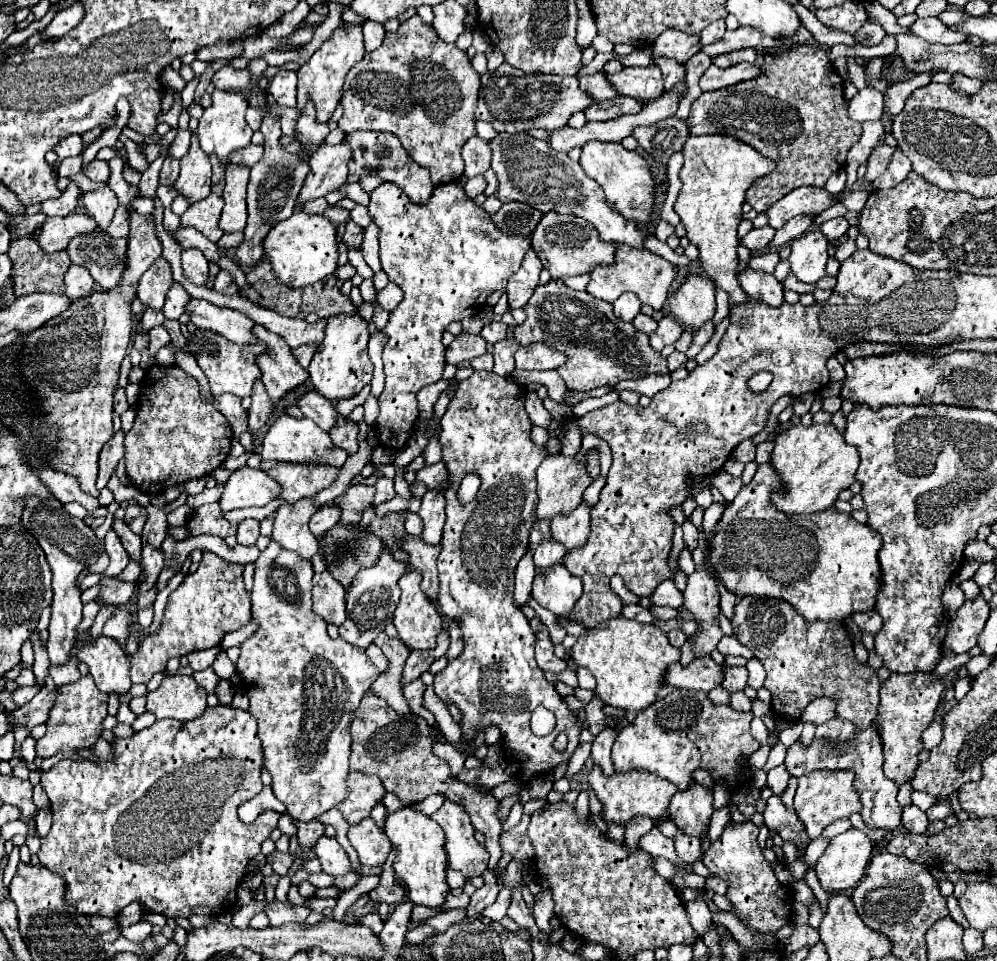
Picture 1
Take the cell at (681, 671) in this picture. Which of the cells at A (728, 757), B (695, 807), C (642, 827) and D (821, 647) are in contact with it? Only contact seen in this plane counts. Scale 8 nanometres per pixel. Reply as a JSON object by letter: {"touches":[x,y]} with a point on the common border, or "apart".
{"A":{"touches":[692,689]},"B":"apart","C":"apart","D":"apart"}

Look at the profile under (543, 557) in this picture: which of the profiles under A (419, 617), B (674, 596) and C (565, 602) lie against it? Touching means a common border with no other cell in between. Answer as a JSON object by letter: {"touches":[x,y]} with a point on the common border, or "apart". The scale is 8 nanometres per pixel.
{"A":"apart","B":"apart","C":{"touches":[549,567]}}

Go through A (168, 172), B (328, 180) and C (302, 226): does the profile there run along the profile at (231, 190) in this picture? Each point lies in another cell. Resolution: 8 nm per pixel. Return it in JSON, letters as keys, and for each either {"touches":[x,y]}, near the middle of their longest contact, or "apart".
{"A":"apart","B":"apart","C":"apart"}

